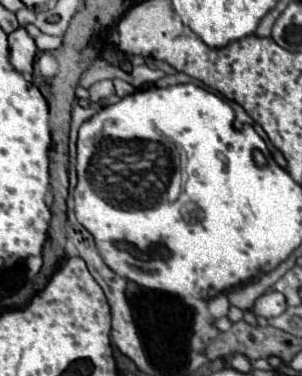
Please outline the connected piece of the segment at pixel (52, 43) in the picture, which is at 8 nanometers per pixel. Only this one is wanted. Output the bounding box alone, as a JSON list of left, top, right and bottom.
[26,25,58,51]

